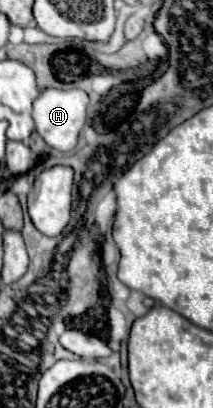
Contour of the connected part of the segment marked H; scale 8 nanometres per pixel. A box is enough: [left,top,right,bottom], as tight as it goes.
[34,89,88,151]

